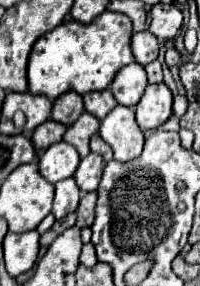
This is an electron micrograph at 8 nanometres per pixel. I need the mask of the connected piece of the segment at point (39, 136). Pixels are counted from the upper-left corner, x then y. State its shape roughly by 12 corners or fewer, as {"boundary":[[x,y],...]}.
{"boundary":[[46,120],[32,134],[40,158],[54,142],[60,142],[66,128]]}

